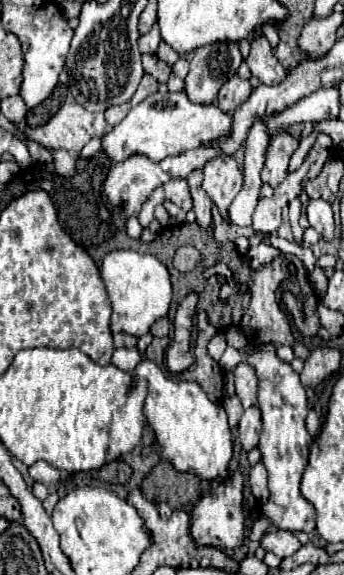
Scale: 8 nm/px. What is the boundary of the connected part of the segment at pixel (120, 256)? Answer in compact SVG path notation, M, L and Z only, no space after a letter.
M111 251L105 255L101 265L101 279L107 287L109 303L113 309L111 331L123 331L135 337L149 333L149 327L167 315L171 303L171 281L169 271L153 255L137 251Z

